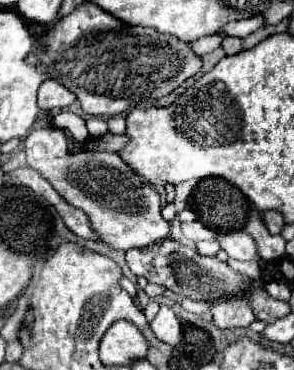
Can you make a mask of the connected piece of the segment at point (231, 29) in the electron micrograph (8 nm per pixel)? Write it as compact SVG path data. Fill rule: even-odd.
M254 16L254 18L248 18L248 20L228 22L226 26L222 26L218 30L218 34L226 34L226 36L234 36L234 38L246 38L248 34L252 34L260 26L262 26L262 16Z

